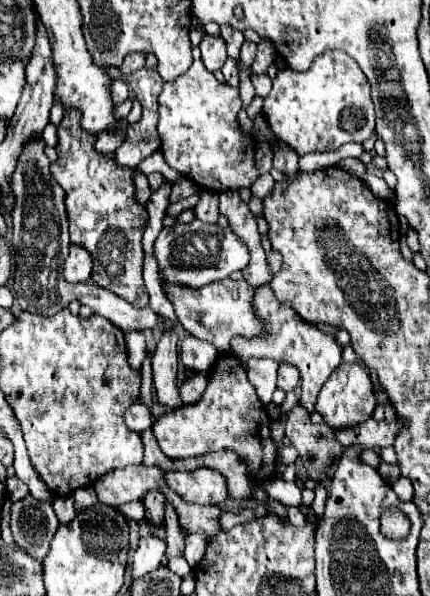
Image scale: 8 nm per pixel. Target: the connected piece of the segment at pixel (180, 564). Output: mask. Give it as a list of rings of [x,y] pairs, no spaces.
[[[183,556],[170,559],[168,561],[168,567],[181,578],[193,572],[192,568]]]

